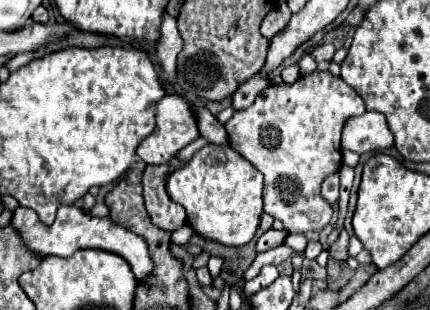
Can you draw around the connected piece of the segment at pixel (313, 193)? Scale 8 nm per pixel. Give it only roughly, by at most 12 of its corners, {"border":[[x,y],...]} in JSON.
{"border":[[314,70],[224,124],[264,176],[264,212],[322,230],[322,180],[364,100]]}

